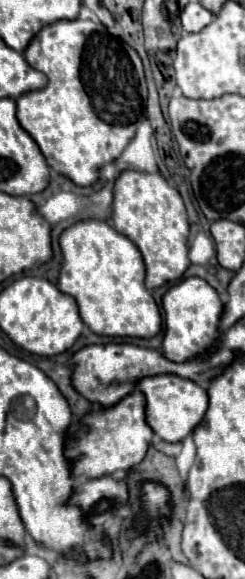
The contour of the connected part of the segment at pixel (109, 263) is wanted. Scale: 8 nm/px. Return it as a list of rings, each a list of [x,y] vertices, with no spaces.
[[[78,221],[60,235],[64,253],[58,287],[76,299],[82,321],[96,333],[108,337],[148,339],[162,331],[160,309],[144,285],[144,261],[136,245],[104,221]]]

